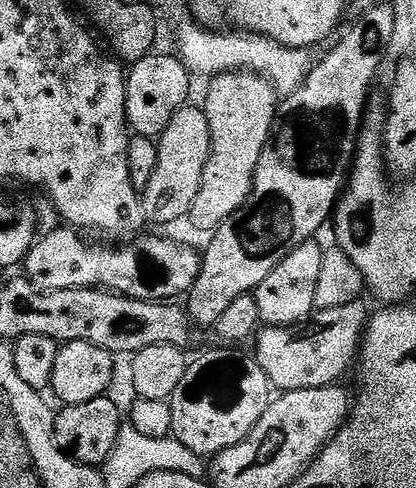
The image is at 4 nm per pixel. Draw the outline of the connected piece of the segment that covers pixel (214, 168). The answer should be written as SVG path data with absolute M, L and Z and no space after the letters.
M231 71L224 75L213 76L209 83L210 88L206 91L204 110L210 126L210 159L204 169L200 193L196 193L196 201L188 216L189 222L194 222L200 230L206 231L205 233L213 233L225 219L232 217L232 213L236 213L236 209L240 209L250 196L260 153L268 141L270 130L274 128L276 118L276 92L258 75L251 75L244 71Z

